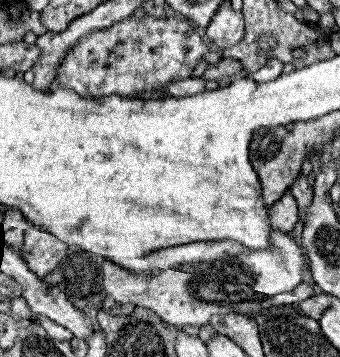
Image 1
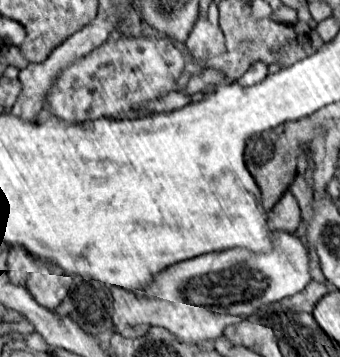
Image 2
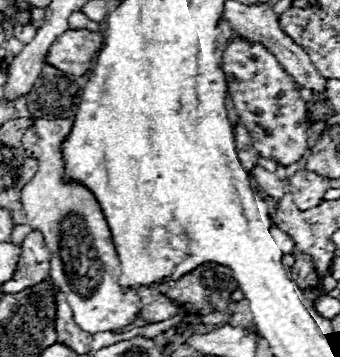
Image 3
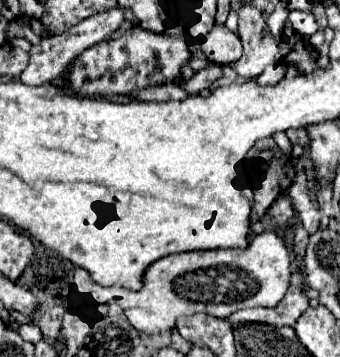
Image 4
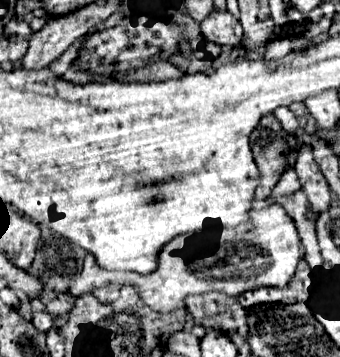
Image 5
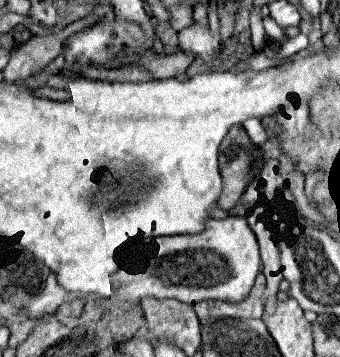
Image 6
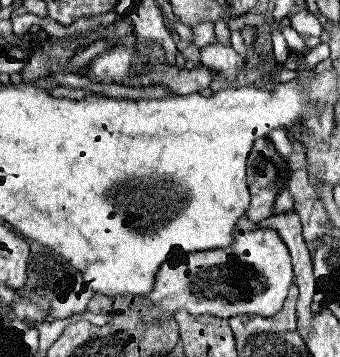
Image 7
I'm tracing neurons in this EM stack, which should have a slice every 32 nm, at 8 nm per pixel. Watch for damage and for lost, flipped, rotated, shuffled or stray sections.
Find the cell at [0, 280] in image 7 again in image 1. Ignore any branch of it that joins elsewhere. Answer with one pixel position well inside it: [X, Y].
[44, 248]

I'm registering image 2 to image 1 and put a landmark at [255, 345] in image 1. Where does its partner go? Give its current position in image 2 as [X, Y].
[272, 349]

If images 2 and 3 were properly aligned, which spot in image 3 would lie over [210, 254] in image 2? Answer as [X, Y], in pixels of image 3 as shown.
[110, 234]

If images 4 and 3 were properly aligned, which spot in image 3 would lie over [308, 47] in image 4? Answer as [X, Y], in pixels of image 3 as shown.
[319, 275]

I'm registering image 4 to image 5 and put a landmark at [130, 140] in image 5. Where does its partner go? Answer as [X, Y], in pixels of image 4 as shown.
[125, 158]

